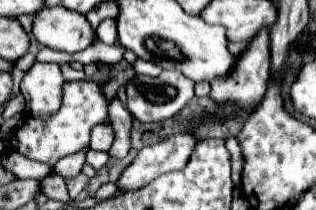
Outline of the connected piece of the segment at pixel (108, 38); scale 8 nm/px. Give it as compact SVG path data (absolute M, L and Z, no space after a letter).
M104 19L98 29L96 29L96 35L102 43L106 45L114 45L114 41L118 39L118 33L116 33L116 19Z

